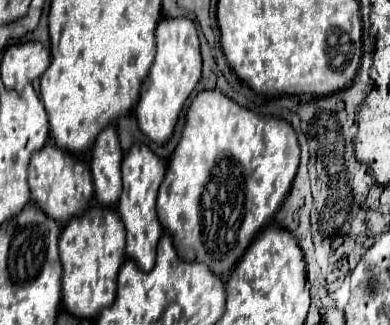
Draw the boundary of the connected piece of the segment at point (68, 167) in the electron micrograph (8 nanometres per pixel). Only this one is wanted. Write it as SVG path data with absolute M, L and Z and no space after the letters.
M46 143L42 151L34 153L28 167L28 185L30 185L32 201L38 203L46 215L50 215L54 221L62 225L82 215L94 199L90 167L82 159L70 157L70 153L62 153L62 149L56 149L52 143Z

